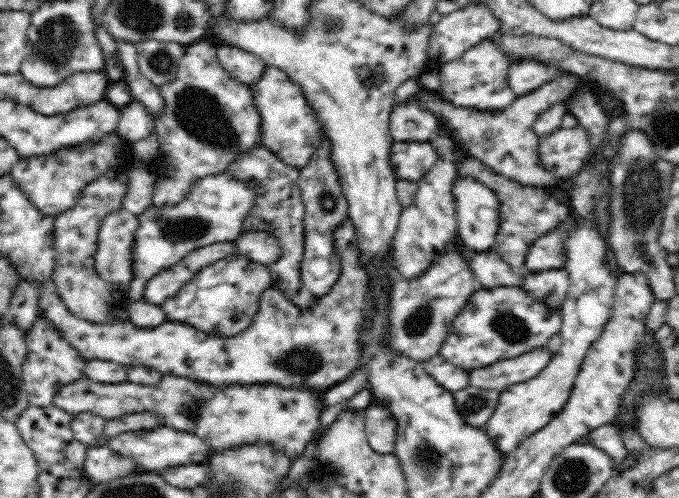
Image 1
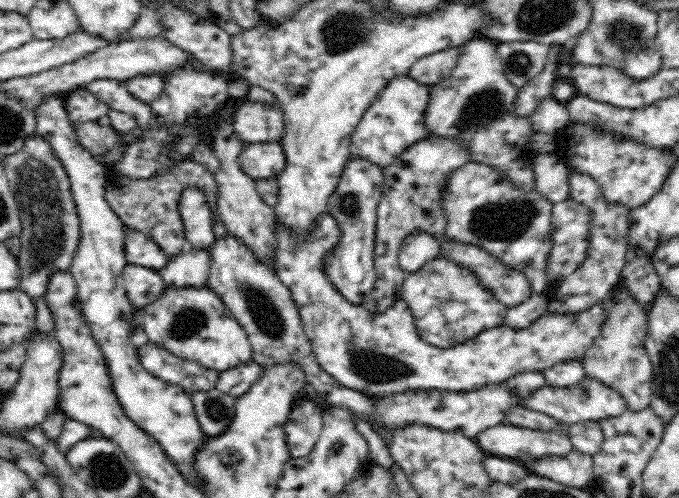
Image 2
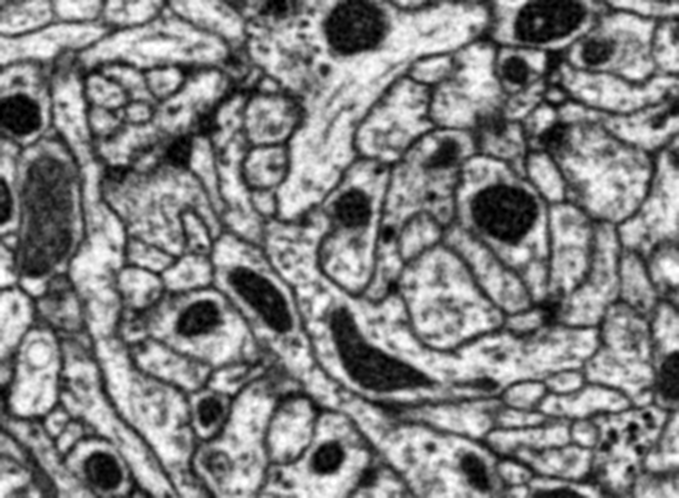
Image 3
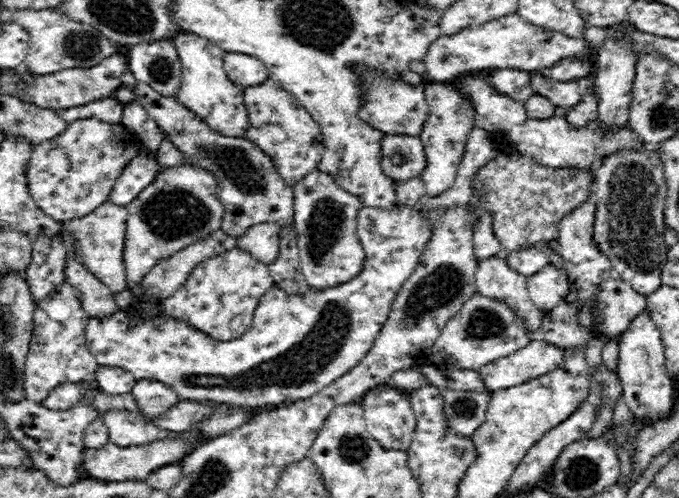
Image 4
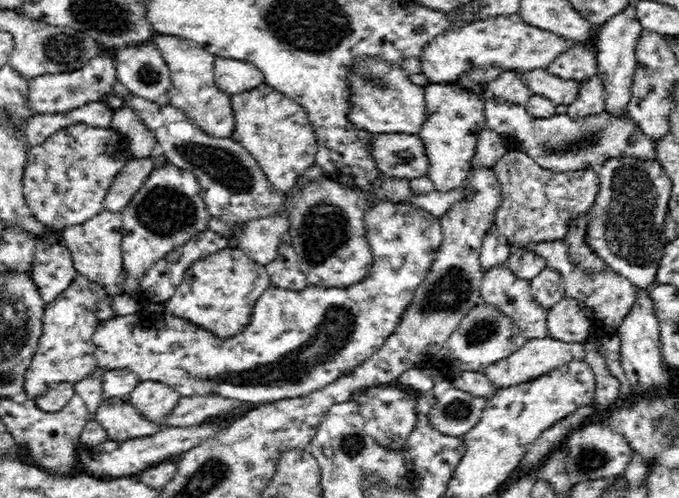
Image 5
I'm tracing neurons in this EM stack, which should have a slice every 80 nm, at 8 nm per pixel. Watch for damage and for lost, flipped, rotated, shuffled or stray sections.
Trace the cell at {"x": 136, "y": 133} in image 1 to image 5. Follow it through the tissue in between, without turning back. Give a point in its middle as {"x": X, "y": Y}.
{"x": 142, "y": 141}

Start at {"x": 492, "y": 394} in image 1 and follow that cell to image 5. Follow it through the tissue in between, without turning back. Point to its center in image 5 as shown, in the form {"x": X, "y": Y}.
{"x": 454, "y": 413}

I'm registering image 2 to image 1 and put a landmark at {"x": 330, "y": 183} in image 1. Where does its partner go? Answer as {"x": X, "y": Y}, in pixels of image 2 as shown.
{"x": 347, "y": 178}

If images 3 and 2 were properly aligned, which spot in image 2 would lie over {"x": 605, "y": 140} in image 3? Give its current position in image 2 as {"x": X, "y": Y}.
{"x": 614, "y": 134}

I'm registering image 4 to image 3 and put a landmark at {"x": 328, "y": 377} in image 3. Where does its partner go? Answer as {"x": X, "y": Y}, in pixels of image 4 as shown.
{"x": 350, "y": 373}

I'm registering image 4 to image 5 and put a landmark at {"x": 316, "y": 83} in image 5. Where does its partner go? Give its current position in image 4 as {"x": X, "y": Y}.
{"x": 321, "y": 80}

